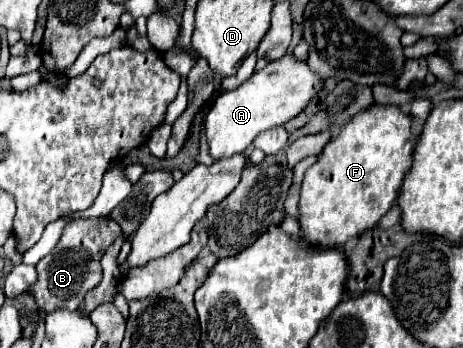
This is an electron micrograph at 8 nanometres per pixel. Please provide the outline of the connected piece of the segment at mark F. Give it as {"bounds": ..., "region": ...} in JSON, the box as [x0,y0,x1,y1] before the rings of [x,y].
{"bounds":[300,104,416,246],"region":[[[372,104],[370,108],[358,112],[350,122],[334,136],[318,156],[318,162],[306,172],[300,190],[300,226],[304,240],[312,246],[344,246],[350,238],[374,228],[378,220],[390,210],[398,198],[398,190],[406,172],[412,166],[412,152],[416,146],[416,136],[412,134],[414,118],[402,114],[400,106],[394,104]]]}

